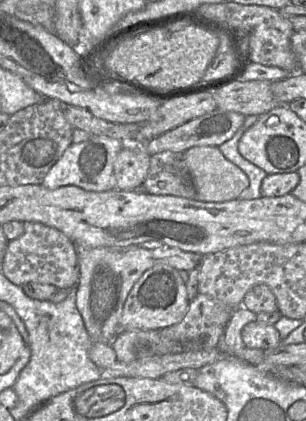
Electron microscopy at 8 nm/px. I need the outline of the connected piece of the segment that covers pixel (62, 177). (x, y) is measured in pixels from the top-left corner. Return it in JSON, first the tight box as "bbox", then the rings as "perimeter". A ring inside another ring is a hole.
{"bbox":[41,135,123,192],"perimeter":[[[92,135],[85,142],[72,143],[52,166],[41,185],[47,189],[77,186],[86,191],[105,192],[115,189],[114,162],[123,147],[123,142],[108,136]]]}

